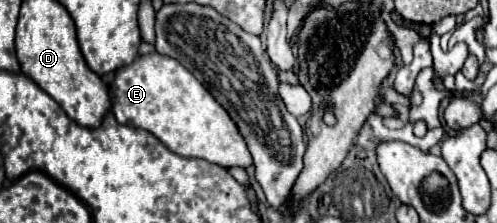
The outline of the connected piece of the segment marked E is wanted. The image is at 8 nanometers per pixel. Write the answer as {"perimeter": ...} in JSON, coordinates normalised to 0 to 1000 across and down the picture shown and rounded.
{"perimeter":[[[316,229],[280,247],[268,283],[235,309],[219,426],[223,498],[239,552],[296,578],[356,695],[416,713],[445,749],[505,740],[505,686],[457,498],[348,256],[320,247]]]}

